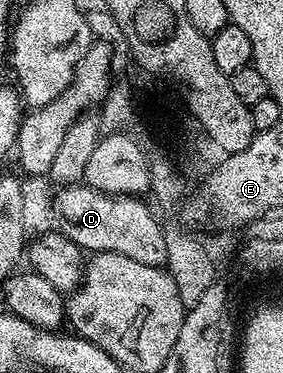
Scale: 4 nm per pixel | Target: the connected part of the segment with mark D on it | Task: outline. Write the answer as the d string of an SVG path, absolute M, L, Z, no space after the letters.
M66 184L58 188L52 208L59 224L59 231L72 240L83 251L91 253L116 252L130 260L139 261L148 267L165 267L167 262L167 240L163 227L152 216L149 208L136 196L100 193L85 184Z

